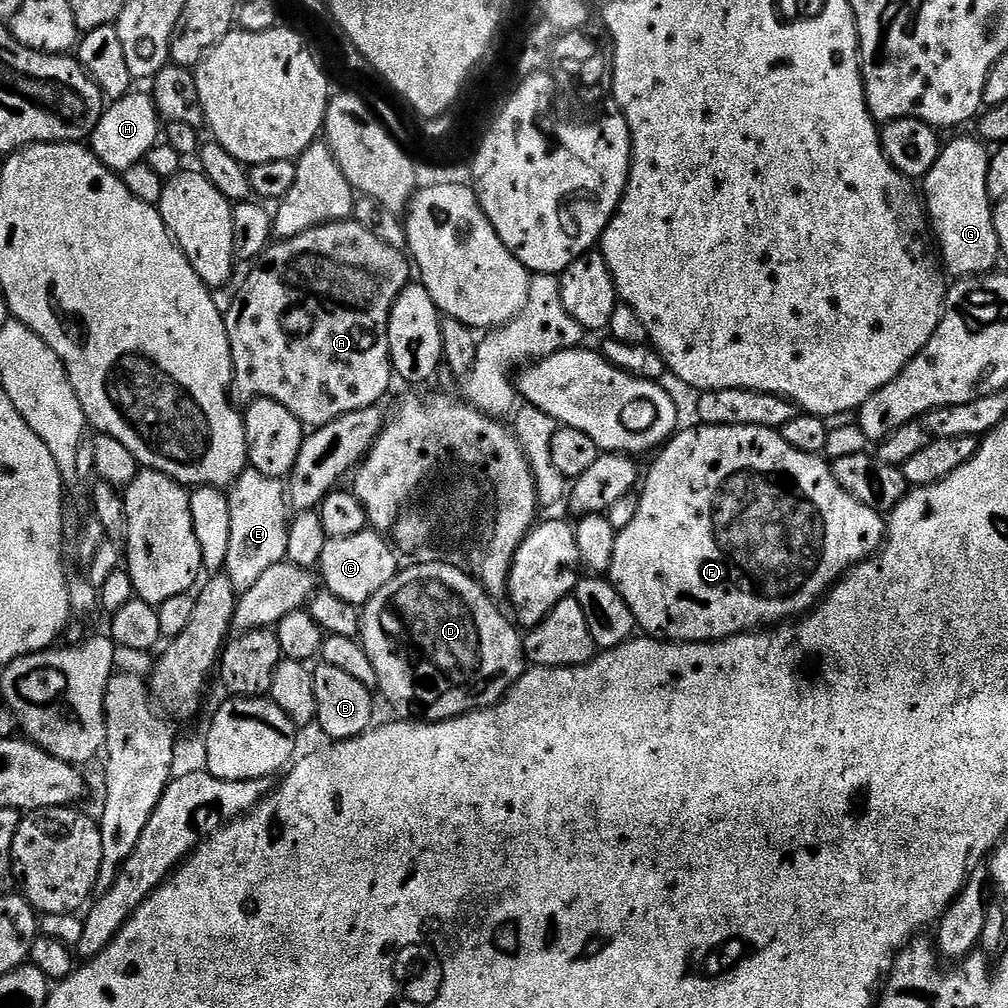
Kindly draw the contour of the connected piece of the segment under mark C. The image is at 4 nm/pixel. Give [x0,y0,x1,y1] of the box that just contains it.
[318,530,398,606]

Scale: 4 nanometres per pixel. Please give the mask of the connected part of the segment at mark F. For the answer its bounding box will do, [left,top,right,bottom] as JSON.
[607,424,886,644]

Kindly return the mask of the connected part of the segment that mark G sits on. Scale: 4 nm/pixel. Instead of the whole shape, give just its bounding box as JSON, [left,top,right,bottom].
[922,136,1002,278]

